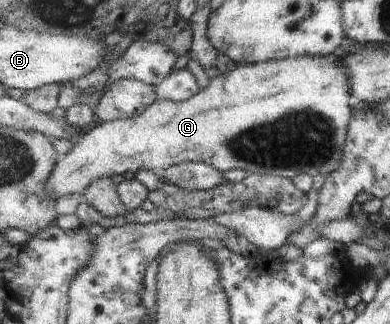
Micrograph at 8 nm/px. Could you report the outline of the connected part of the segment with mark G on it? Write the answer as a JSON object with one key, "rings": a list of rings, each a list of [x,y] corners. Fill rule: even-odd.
{"rings":[[[306,55],[297,58],[286,58],[284,60],[267,61],[243,66],[236,66],[231,72],[220,74],[211,73],[210,83],[205,89],[201,89],[198,95],[194,95],[192,99],[185,102],[175,102],[172,100],[156,100],[154,105],[149,105],[141,114],[137,114],[122,119],[112,120],[109,122],[95,122],[88,127],[84,133],[74,142],[74,147],[66,154],[58,158],[58,165],[54,169],[54,173],[50,175],[48,181],[48,195],[50,197],[64,197],[64,195],[80,195],[84,198],[86,191],[90,185],[100,179],[100,177],[114,177],[119,173],[128,173],[131,171],[136,173],[140,169],[150,170],[156,173],[158,177],[164,177],[164,169],[178,165],[180,163],[202,162],[207,163],[210,167],[222,171],[222,173],[230,169],[243,169],[247,174],[264,174],[267,176],[282,176],[286,179],[294,179],[302,174],[323,175],[328,177],[330,173],[334,173],[344,157],[344,145],[348,139],[348,127],[352,121],[353,112],[356,107],[352,93],[350,93],[350,73],[340,65],[342,58],[314,57]]]}

